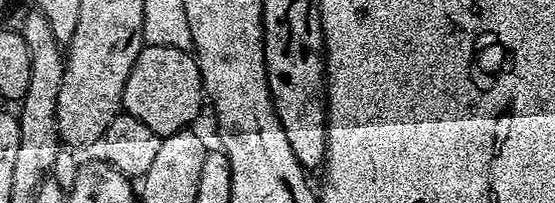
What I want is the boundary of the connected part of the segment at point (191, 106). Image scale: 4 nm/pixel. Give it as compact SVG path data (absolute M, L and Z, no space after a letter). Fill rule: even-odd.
M145 45L124 89L123 113L134 116L150 128L150 132L161 136L176 134L189 129L200 114L200 105L206 102L204 84L200 81L200 66L188 50L169 46Z

